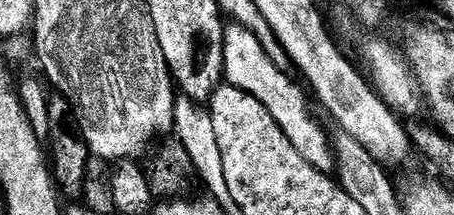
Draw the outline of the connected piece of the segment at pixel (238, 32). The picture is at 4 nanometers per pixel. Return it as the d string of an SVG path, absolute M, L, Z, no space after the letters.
M238 23L228 24L223 31L223 48L221 50L221 73L225 76L226 84L239 88L255 97L268 109L270 120L279 124L279 129L293 143L296 151L306 159L314 169L327 171L333 165L333 145L323 134L323 129L311 118L306 109L307 101L299 97L291 81L271 62L269 54L263 50L263 45L254 37L250 28Z

